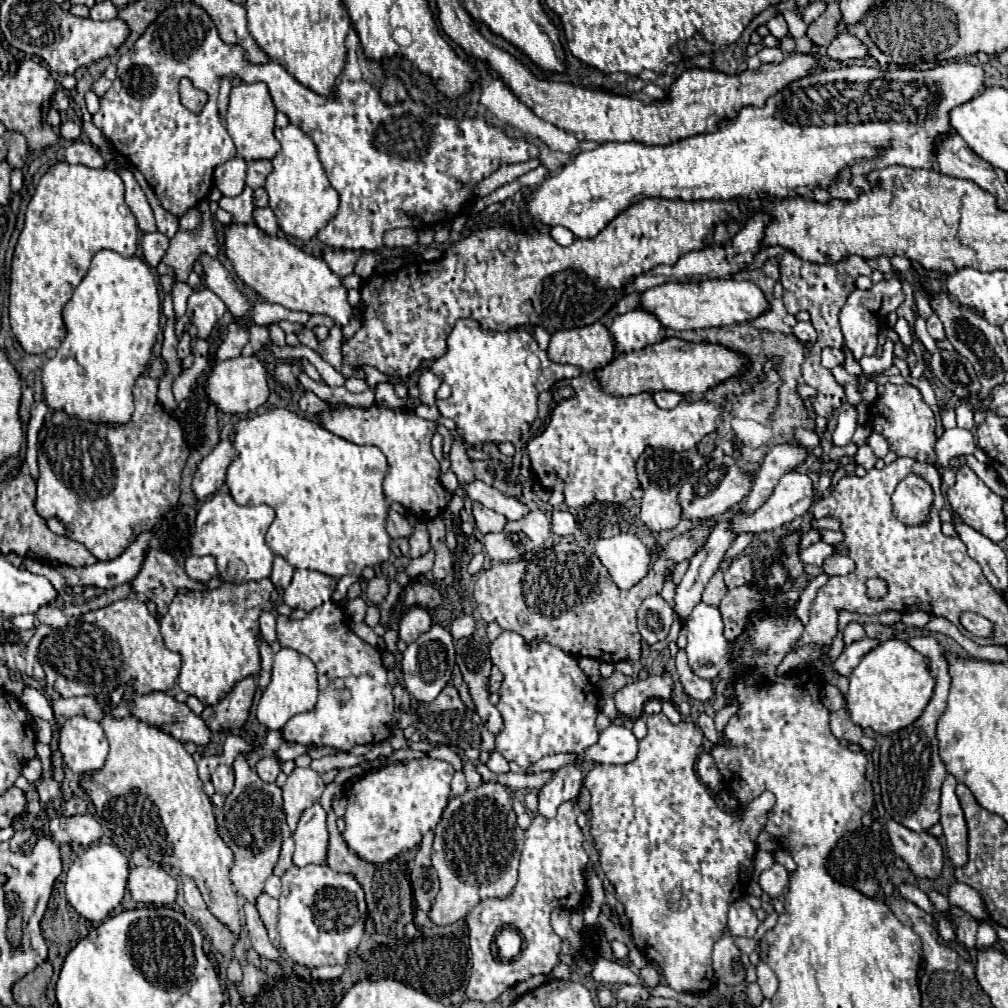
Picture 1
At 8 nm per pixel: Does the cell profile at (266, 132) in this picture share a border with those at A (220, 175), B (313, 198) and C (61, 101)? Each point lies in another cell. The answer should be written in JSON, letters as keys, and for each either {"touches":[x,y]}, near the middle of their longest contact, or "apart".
{"A":{"touches":[242,158]},"B":{"touches":[278,142]},"C":"apart"}

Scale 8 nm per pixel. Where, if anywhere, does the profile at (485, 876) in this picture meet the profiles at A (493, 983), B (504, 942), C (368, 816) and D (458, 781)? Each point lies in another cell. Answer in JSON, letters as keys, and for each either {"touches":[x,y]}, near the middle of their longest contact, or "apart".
{"A":{"touches":[513,886]},"B":"apart","C":{"touches":[442,813]},"D":{"touches":[459,795]}}

